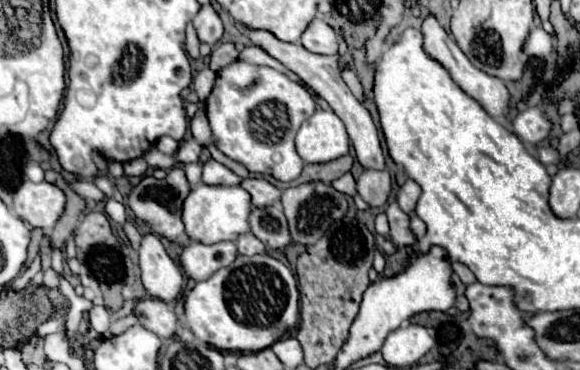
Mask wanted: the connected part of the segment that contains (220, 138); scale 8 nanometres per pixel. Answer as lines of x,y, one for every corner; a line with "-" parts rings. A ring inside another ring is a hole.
233,61
217,73
211,95
205,101
215,145
229,159
245,165
251,173
273,175
279,181
293,181
303,169
303,159
295,151
295,135
311,115
309,93
291,83
285,73
271,67
257,67

